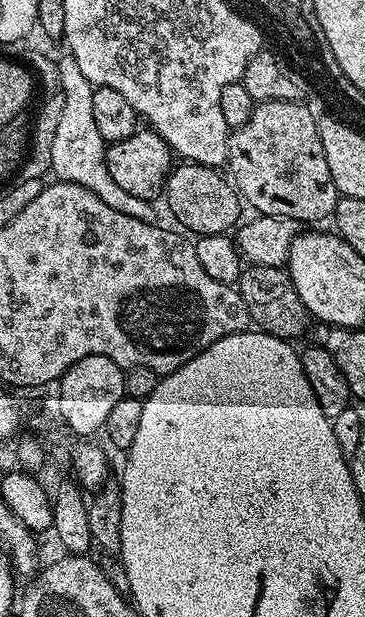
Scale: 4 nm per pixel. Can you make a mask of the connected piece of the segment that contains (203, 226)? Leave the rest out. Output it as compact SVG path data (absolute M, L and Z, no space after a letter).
M189 162L180 165L169 171L164 189L164 197L180 228L201 237L229 233L239 223L240 212L244 209L235 185L215 167Z

